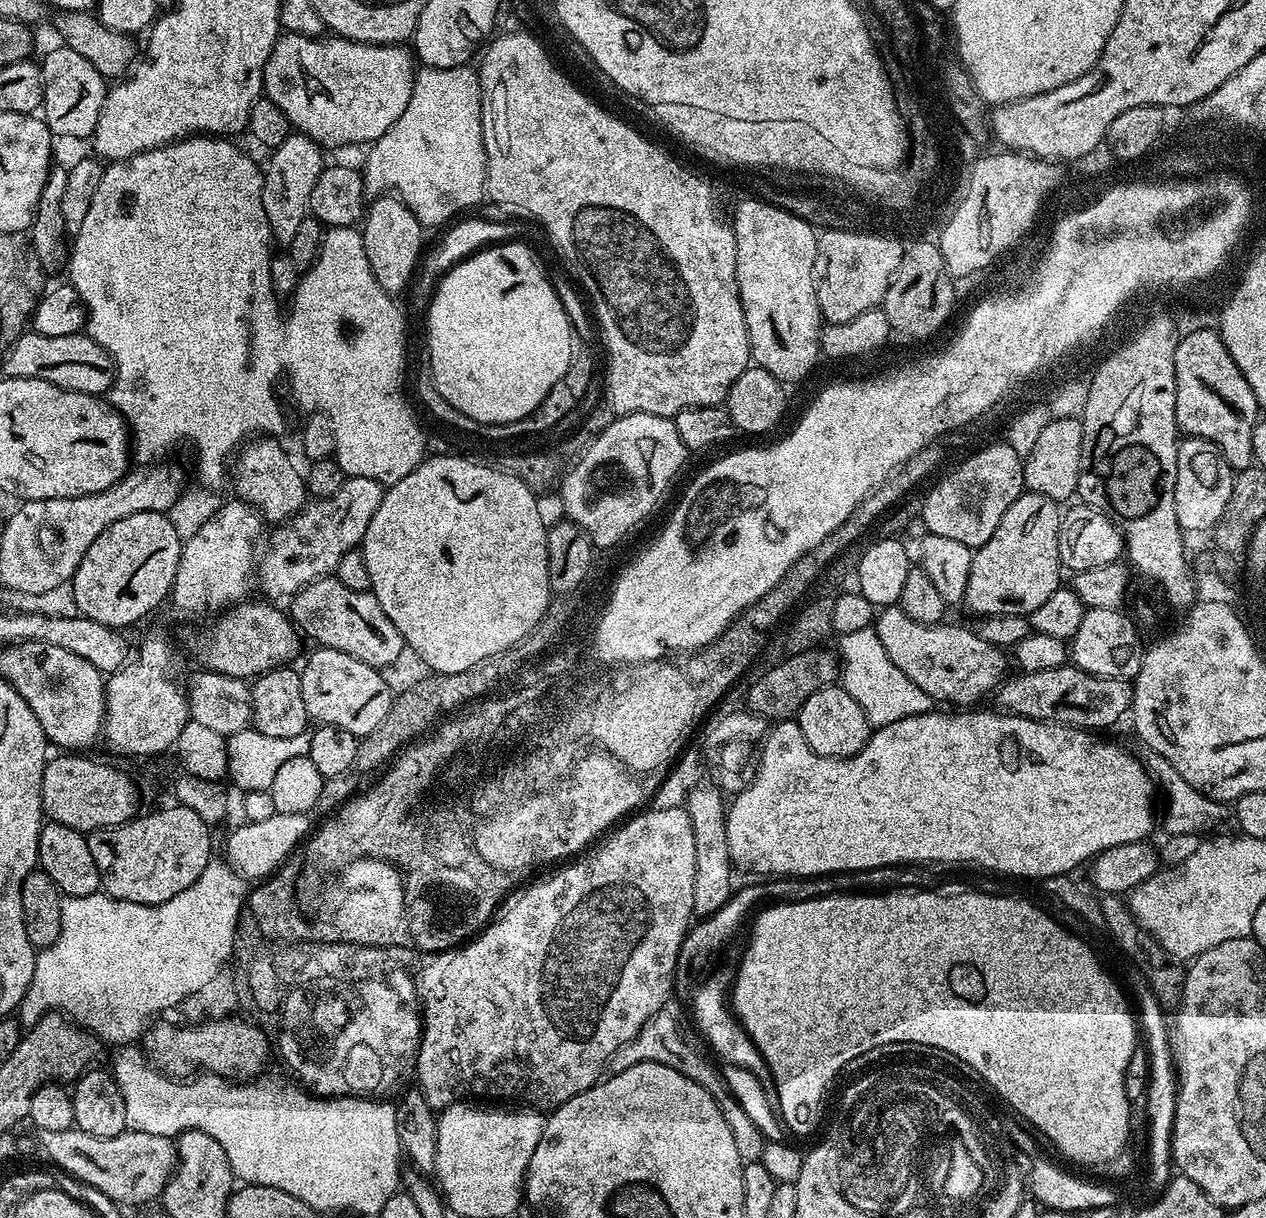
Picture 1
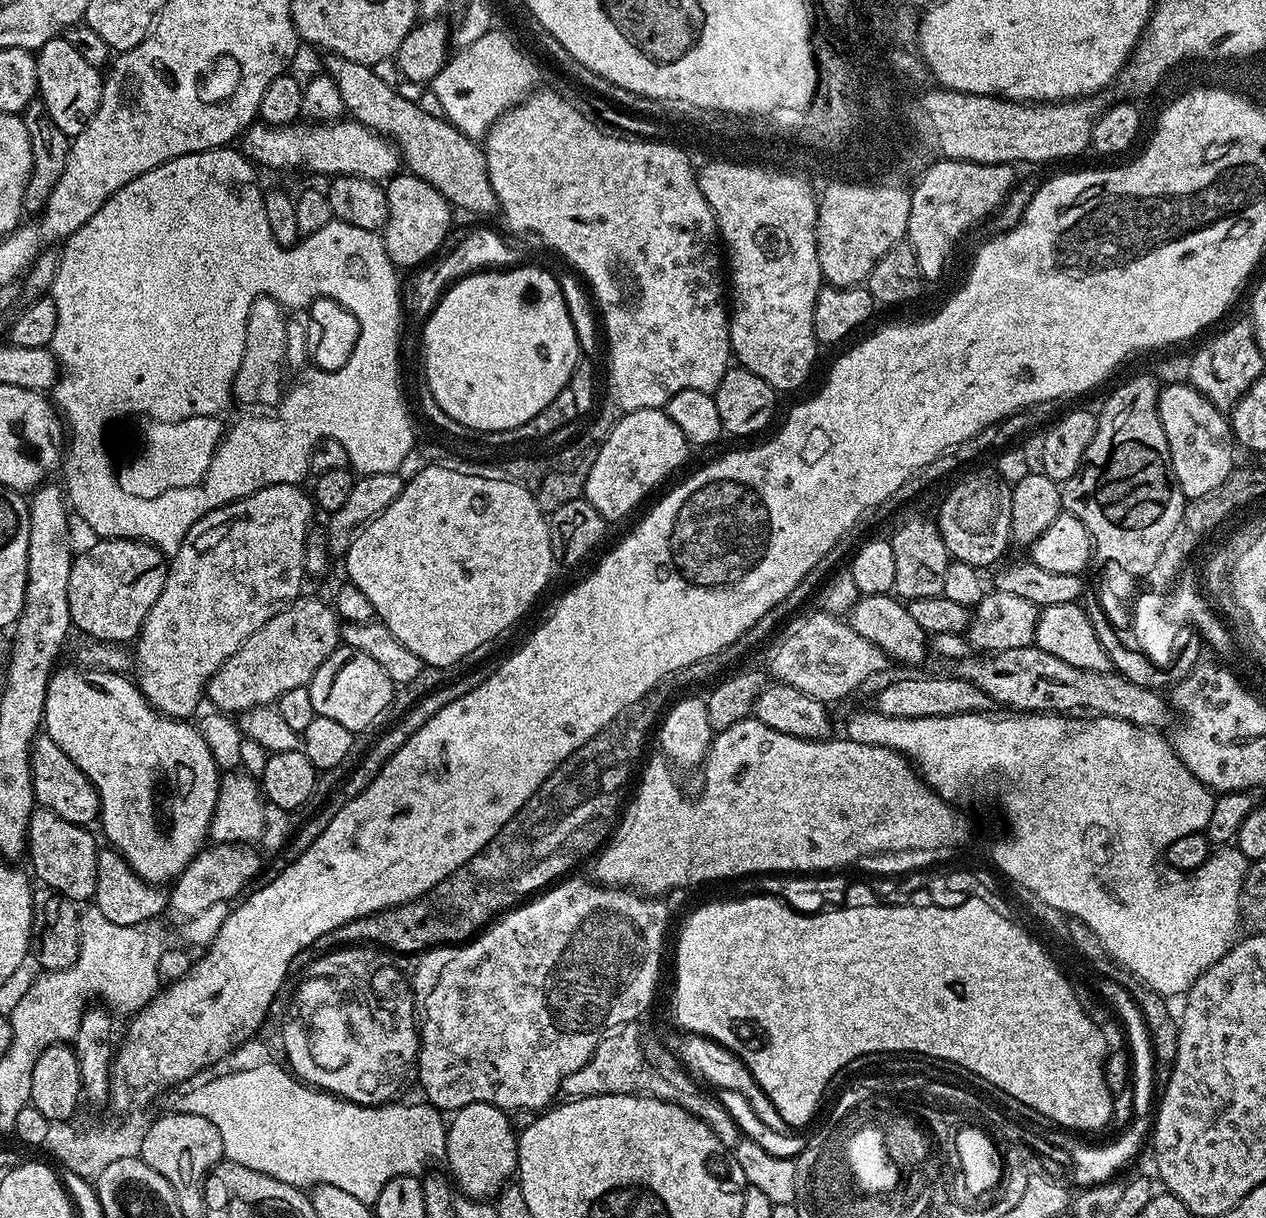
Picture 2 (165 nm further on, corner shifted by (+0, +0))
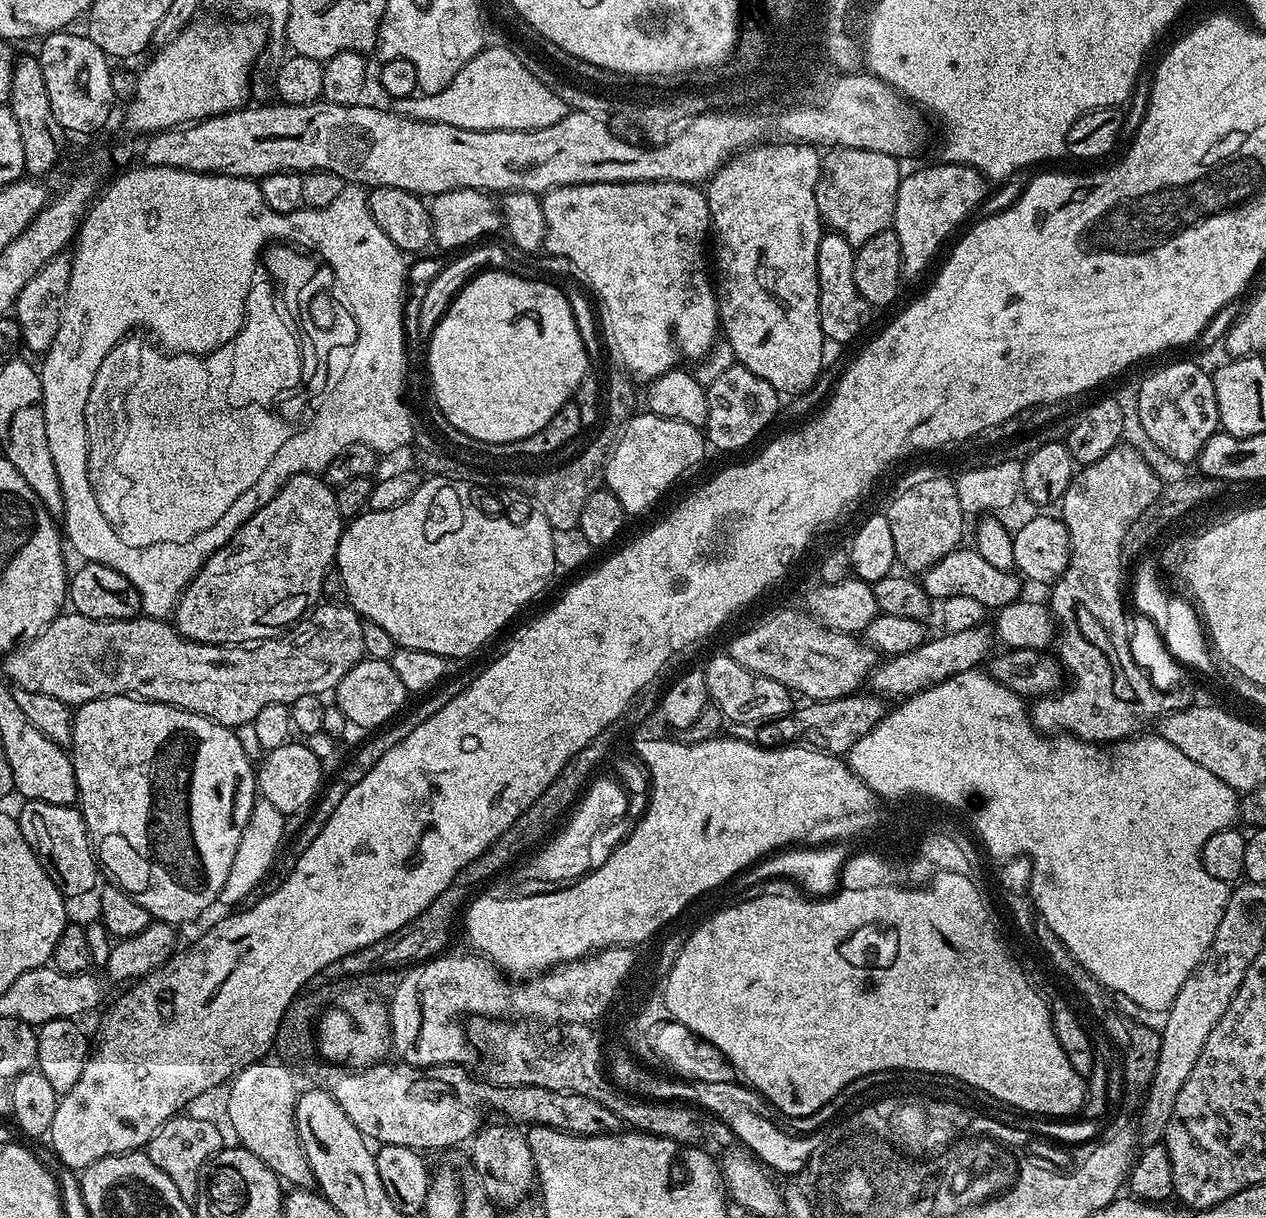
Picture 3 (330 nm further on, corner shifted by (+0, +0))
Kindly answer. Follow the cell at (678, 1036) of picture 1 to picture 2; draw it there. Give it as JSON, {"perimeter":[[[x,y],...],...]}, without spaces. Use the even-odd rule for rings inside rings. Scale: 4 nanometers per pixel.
{"perimeter":[[[633,1022],[619,1024],[617,1028],[601,1036],[590,1062],[586,1062],[586,1066],[581,1066],[579,1070],[574,1070],[574,1074],[564,1077],[562,1092],[565,1097],[578,1100],[598,1094],[634,1094],[653,1096],[677,1104],[706,1122],[706,1126],[710,1126],[710,1130],[718,1134],[722,1146],[735,1150],[742,1139],[740,1127],[736,1125],[734,1118],[730,1118],[726,1106],[722,1106],[711,1091],[708,1093],[703,1090],[708,1091],[680,1063],[680,1059],[672,1053],[671,1047],[665,1041],[663,1044],[644,1022]]]}

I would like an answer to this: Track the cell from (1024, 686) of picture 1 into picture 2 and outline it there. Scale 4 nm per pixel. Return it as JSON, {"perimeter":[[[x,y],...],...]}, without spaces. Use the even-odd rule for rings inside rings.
{"perimeter":[[[945,674],[945,676],[908,676],[888,684],[876,696],[877,713],[894,718],[942,718],[967,712],[993,711],[994,701],[974,682]]]}

